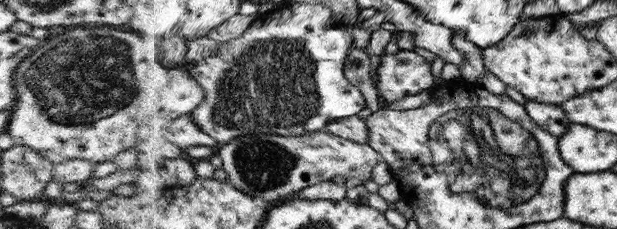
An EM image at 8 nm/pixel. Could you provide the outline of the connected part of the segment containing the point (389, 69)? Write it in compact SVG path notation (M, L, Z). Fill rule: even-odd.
M399 50L395 54L386 54L381 56L381 64L377 69L376 85L383 97L388 103L403 99L407 95L415 95L421 91L430 90L435 83L433 81L433 72L431 72L430 63L423 56L417 54L414 50Z

